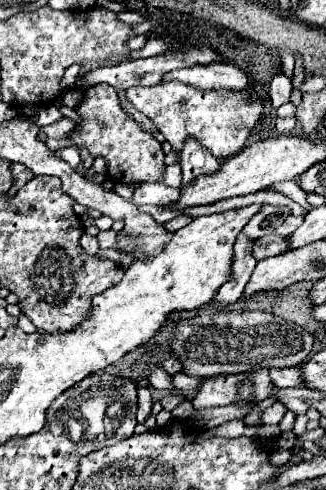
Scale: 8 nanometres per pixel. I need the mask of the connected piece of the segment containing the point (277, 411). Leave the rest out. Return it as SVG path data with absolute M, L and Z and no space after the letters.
M274 402L270 408L264 410L262 422L264 422L264 424L280 424L280 420L284 418L286 412L288 412L288 408L286 408L282 402Z

